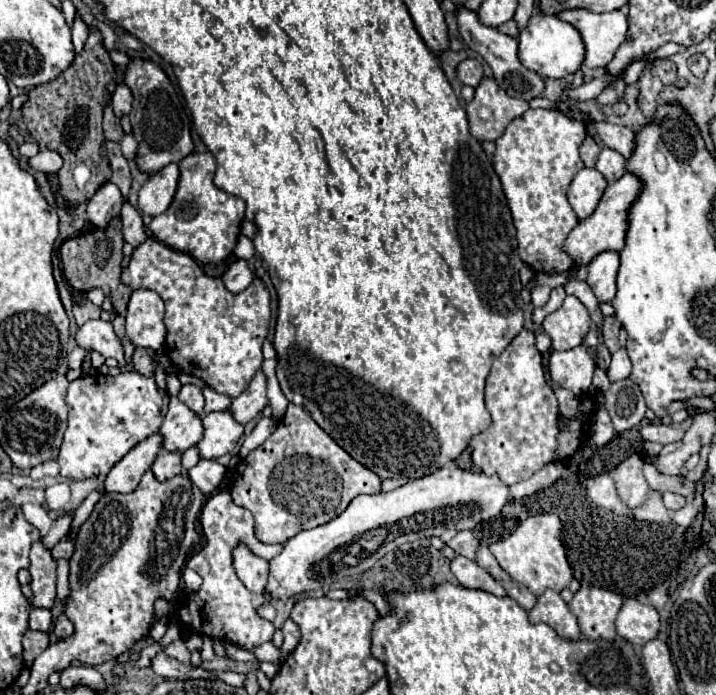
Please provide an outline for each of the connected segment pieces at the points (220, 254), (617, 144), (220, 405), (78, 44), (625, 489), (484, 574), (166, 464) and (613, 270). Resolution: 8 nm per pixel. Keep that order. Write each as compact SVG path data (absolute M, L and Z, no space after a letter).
M208 151L184 157L180 161L180 183L172 205L150 223L150 229L158 241L192 255L204 265L220 263L234 251L246 211L246 203L240 197L234 197L212 183L214 171L216 161Z
M584 119L586 123L586 133L590 137L600 137L602 145L618 151L620 155L624 155L626 159L630 157L632 149L634 149L634 133L628 127L622 125L612 125L606 121L596 121L596 119Z
M206 386L202 389L205 398L204 413L208 414L214 411L222 411L229 408L232 399L226 395L218 394L210 387Z
M76 15L74 19L74 27L72 27L72 41L74 41L74 51L80 53L84 49L84 43L88 39L88 27L84 25L84 21Z
M632 455L614 469L614 481L616 481L618 493L628 507L642 505L650 491L640 467L642 467L642 457Z
M456 557L452 561L452 573L456 575L458 583L462 587L470 587L470 589L484 589L496 597L504 597L506 591L504 587L492 579L492 575L488 575L488 571L484 571L482 567L478 567L476 561L466 559L466 557Z
M162 449L152 465L152 471L154 471L156 479L160 479L160 481L180 475L182 473L182 451L164 451Z
M604 251L596 255L588 265L586 283L592 287L600 303L610 303L616 295L616 273L618 273L618 253Z

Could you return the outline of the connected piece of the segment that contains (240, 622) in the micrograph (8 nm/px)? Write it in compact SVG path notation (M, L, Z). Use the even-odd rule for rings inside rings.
M228 491L214 493L200 513L200 531L204 535L204 545L188 559L188 567L194 567L204 579L200 593L188 597L188 601L176 611L176 619L184 629L196 631L200 635L214 635L214 639L226 639L228 643L240 645L248 651L254 651L256 645L272 641L274 625L262 619L256 613L258 605L268 603L262 595L256 595L244 587L236 577L232 567L232 549L238 541L246 543L258 557L272 559L282 545L264 545L254 537L254 519L252 513L244 507L234 505Z

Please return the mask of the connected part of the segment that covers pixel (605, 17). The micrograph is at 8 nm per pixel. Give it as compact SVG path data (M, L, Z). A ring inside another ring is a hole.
M564 9L558 19L570 23L580 33L586 47L584 65L590 69L606 67L628 31L626 15L620 11L592 13L588 9Z

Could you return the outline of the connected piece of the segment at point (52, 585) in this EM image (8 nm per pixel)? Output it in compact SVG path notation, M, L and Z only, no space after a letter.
M42 539L32 543L30 551L30 575L32 575L32 591L34 591L34 607L52 609L56 601L56 567L58 561L52 557L50 549L44 547Z

